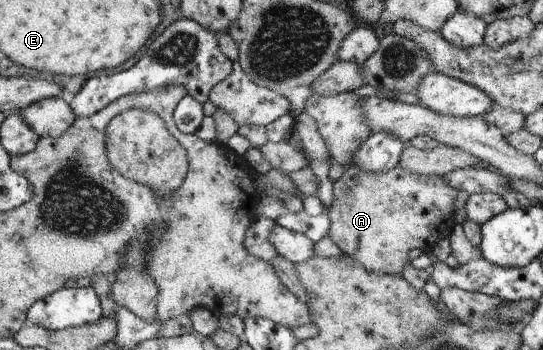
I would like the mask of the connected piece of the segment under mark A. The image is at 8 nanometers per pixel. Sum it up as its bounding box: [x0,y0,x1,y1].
[329,165,458,274]

